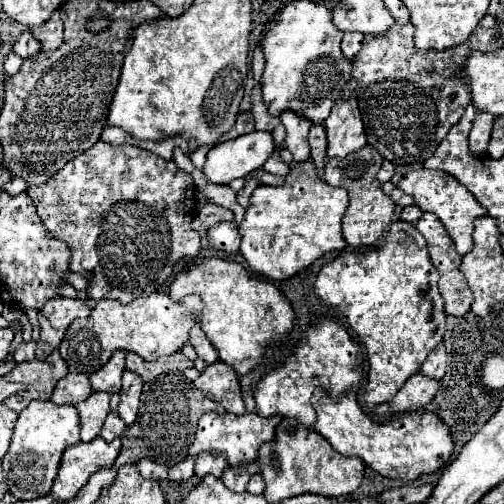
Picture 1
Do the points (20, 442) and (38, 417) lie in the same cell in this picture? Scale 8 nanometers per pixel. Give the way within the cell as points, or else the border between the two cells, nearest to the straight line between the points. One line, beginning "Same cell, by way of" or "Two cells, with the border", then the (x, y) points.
Same cell, by way of (18, 441), (21, 430)

